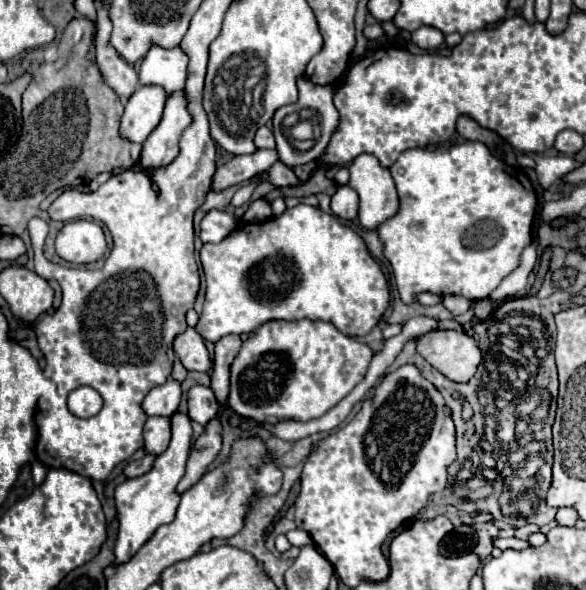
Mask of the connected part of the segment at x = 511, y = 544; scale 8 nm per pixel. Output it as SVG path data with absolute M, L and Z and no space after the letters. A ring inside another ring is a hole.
M497 538L495 546L501 550L523 550L529 546L529 542L519 540L519 538Z

